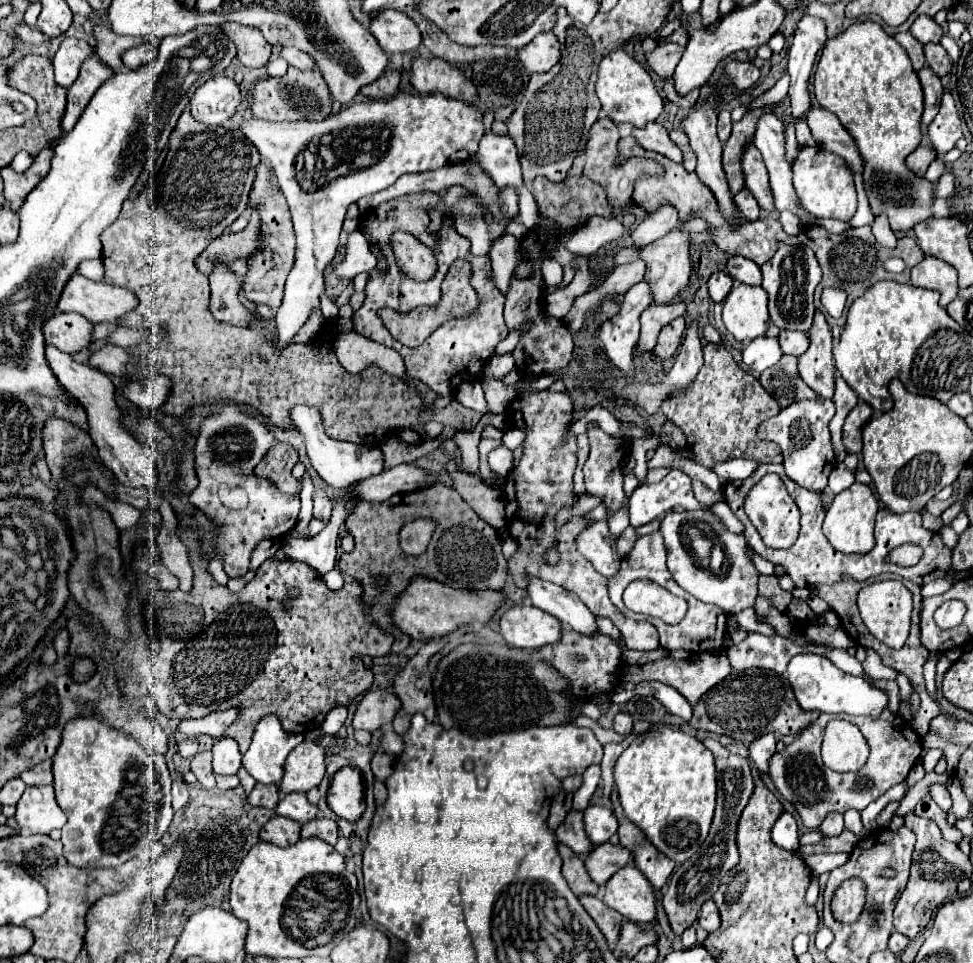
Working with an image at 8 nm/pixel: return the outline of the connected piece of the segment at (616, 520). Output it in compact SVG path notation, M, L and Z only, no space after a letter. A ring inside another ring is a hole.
M628 506L620 508L618 512L614 512L610 518L608 518L608 526L610 526L610 532L614 536L620 536L626 528L628 528Z

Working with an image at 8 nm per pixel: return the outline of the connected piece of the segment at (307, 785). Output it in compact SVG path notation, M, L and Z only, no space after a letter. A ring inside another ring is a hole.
M302 742L286 758L286 772L282 782L278 784L278 790L282 794L308 792L310 788L320 784L324 772L324 748L316 742Z

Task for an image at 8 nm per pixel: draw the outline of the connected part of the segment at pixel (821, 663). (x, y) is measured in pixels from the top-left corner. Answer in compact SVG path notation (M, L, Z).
M798 654L788 664L788 680L794 690L794 696L802 710L818 710L828 714L854 714L854 716L880 716L880 712L888 706L886 692L870 686L860 676L850 676L840 672L828 658L818 654Z

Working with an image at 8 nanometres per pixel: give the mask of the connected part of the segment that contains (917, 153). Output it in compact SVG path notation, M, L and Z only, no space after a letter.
M918 146L918 148L908 156L906 164L908 164L908 168L910 168L914 174L924 176L926 170L928 170L928 166L930 166L930 162L936 158L936 154L938 154L938 152L936 152L934 148Z

